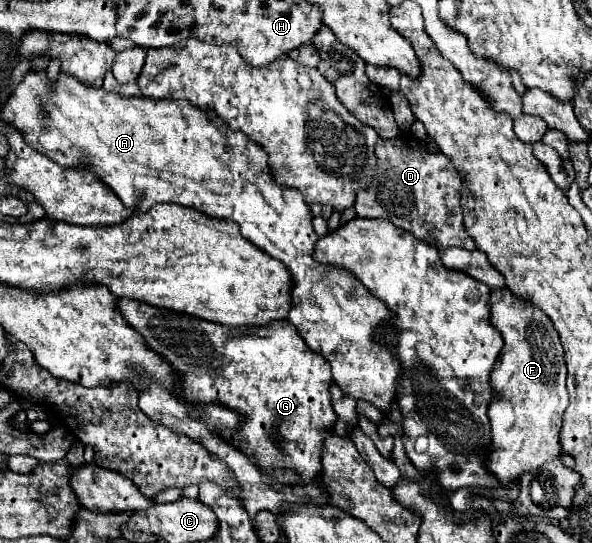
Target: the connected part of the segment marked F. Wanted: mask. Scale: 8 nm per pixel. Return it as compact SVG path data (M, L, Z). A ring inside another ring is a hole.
M504 288L492 290L490 312L496 330L502 332L504 348L490 374L490 386L496 398L492 398L488 406L492 452L486 460L486 468L502 486L510 488L522 474L532 472L562 454L562 414L568 408L566 362L556 328L546 314L536 310L536 306L520 302L520 298Z

